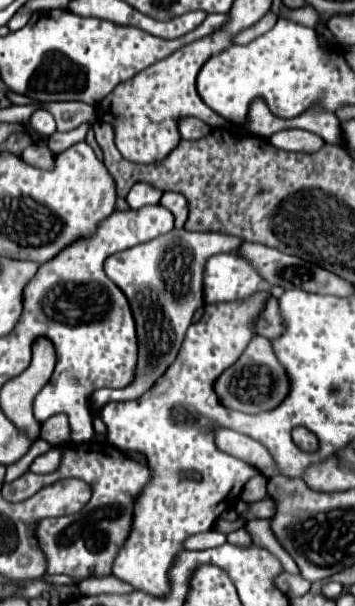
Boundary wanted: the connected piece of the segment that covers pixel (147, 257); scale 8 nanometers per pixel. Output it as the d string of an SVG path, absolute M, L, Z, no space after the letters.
M173 230L167 236L159 236L151 242L117 252L107 258L107 276L123 290L131 304L131 312L137 326L139 360L135 378L125 388L99 388L91 396L93 408L103 408L107 402L125 402L141 398L175 362L183 344L185 332L193 320L203 298L203 264L207 256L219 252L233 252L245 240L223 232L187 232Z

